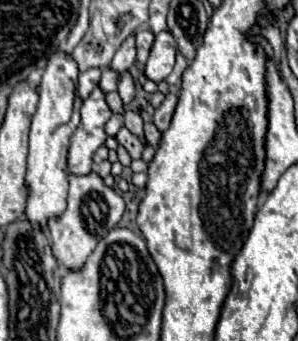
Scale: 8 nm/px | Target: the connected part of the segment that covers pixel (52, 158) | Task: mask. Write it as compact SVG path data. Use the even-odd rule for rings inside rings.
M63 52L55 54L45 72L39 86L39 106L37 112L31 118L31 132L29 132L29 158L27 158L27 204L25 204L25 216L29 224L37 230L49 232L49 220L59 218L63 214L63 208L67 208L67 148L69 138L73 132L59 132L61 126L65 126L71 120L75 92L77 92L77 64L71 60L71 56L65 56Z

